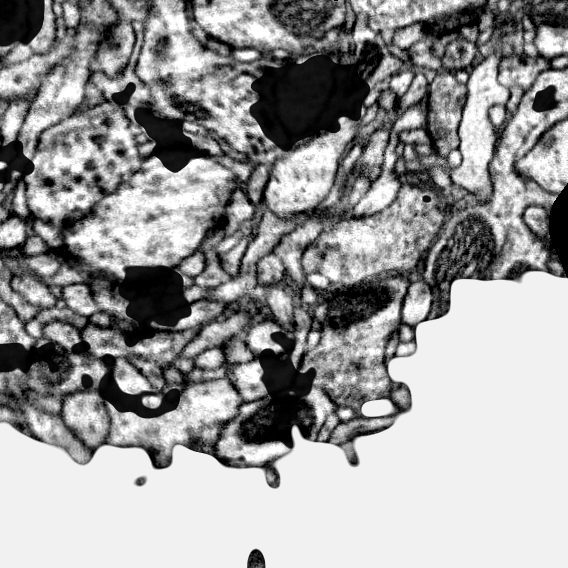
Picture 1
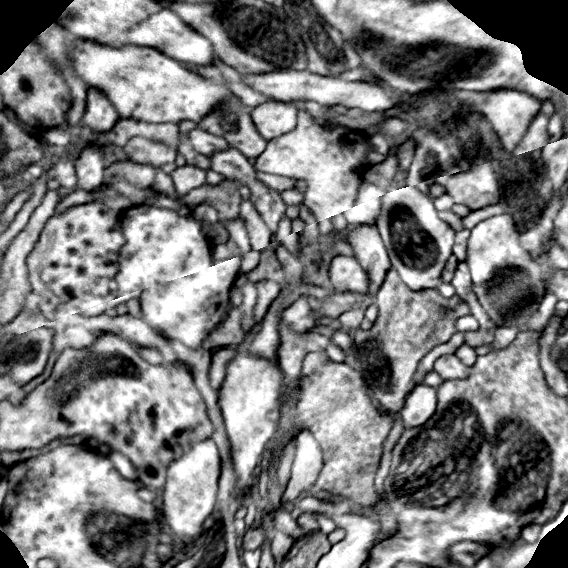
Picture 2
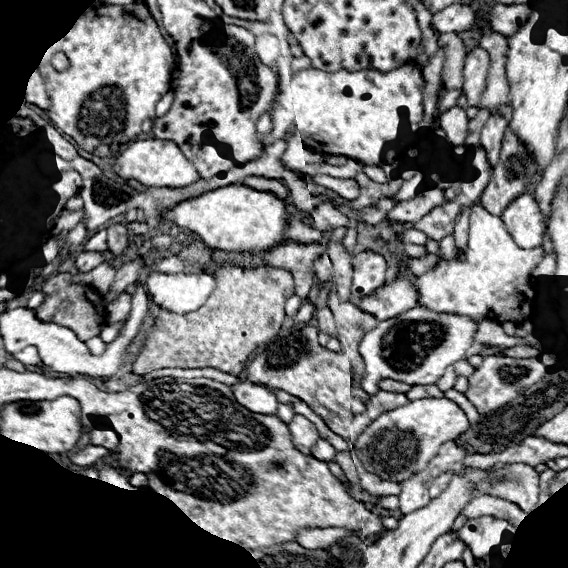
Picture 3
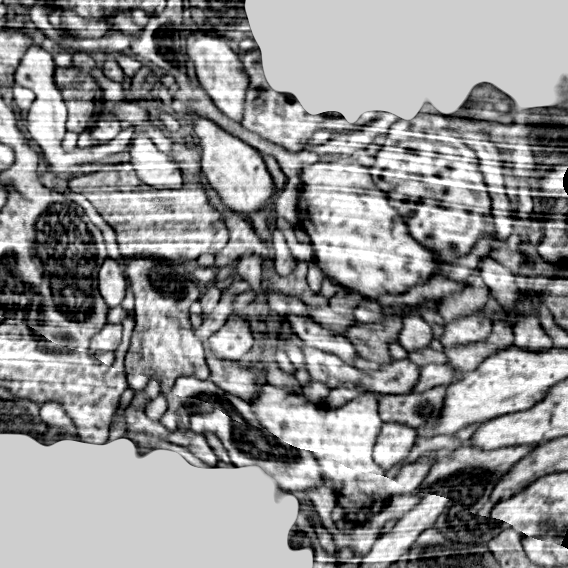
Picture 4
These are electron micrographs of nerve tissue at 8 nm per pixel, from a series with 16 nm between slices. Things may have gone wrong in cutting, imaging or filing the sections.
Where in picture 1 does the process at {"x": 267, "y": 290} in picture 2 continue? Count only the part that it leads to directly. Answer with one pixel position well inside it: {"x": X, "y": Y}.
{"x": 229, "y": 262}

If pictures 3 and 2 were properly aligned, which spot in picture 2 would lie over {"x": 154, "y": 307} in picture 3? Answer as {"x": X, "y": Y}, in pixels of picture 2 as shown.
{"x": 312, "y": 490}

